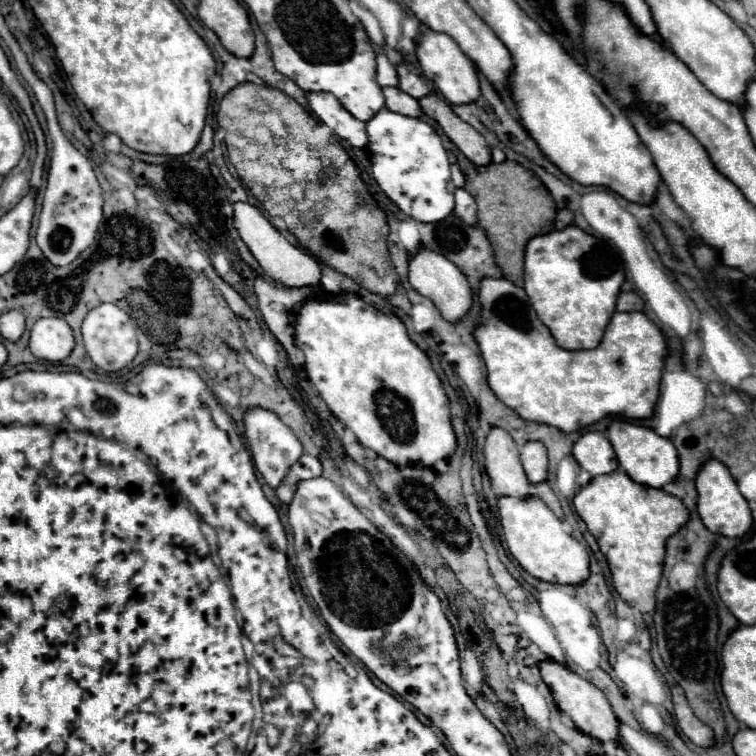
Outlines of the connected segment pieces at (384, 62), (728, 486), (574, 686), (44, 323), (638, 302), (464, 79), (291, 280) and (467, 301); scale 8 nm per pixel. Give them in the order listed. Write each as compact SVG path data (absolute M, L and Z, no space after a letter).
M378 55L378 83L382 87L398 87L396 67L386 59L386 55Z
M710 459L708 463L704 463L696 477L696 489L698 489L698 513L700 513L706 529L710 529L716 535L724 535L724 537L732 537L732 539L744 537L750 531L750 527L754 523L752 511L750 511L744 495L738 491L738 483L734 481L734 477L726 469L726 465L722 465L716 459Z
M544 661L540 663L540 673L542 673L542 679L544 683L550 687L554 699L556 699L556 705L558 709L570 717L574 721L574 725L590 735L592 739L596 741L602 741L602 743L618 743L620 741L620 723L618 723L618 717L612 709L612 705L608 703L606 695L596 687L592 685L590 681L582 679L580 675L576 675L574 671L570 671L568 667L564 665L554 665L554 661Z
M58 317L36 321L30 331L30 351L34 353L34 357L44 361L56 363L66 359L72 353L74 345L76 341L70 325Z
M624 291L618 297L618 311L642 311L644 301L636 291Z
M426 29L416 41L416 57L418 57L418 63L420 63L420 69L422 69L424 77L430 79L436 85L436 89L450 103L456 103L456 105L472 103L480 97L480 85L478 85L476 69L474 69L472 61L460 51L458 43L450 35Z
M234 203L234 227L238 229L242 241L250 247L252 255L260 263L260 267L266 271L268 277L282 283L284 287L318 287L322 269L316 259L312 259L308 253L304 253L300 247L288 243L272 225L270 221L250 203Z
M420 249L414 257L410 257L410 285L420 295L432 299L432 303L440 309L442 317L450 323L458 323L460 319L464 319L472 307L472 289L466 275L452 261L430 249Z

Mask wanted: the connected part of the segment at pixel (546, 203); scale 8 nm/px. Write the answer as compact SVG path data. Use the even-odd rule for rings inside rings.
M504 161L500 165L490 163L486 167L470 167L464 169L464 173L466 173L464 189L478 203L478 225L484 227L486 235L490 237L498 267L502 269L508 281L522 287L526 243L532 237L554 227L552 221L556 217L556 203L552 195L530 169L522 167L516 161Z

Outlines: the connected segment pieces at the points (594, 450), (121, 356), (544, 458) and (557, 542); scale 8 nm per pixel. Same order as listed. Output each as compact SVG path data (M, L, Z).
M586 431L574 445L574 457L582 469L592 477L612 473L618 469L616 453L603 432Z
M104 303L86 315L82 323L82 339L84 339L84 347L90 359L94 361L94 365L108 373L124 369L138 353L138 337L136 337L136 329L130 317L112 303Z
M528 441L520 447L520 459L530 483L540 483L548 475L548 455L540 441Z
M498 499L502 529L512 557L536 579L558 585L582 585L590 577L590 555L582 543L568 535L562 521L538 499Z

